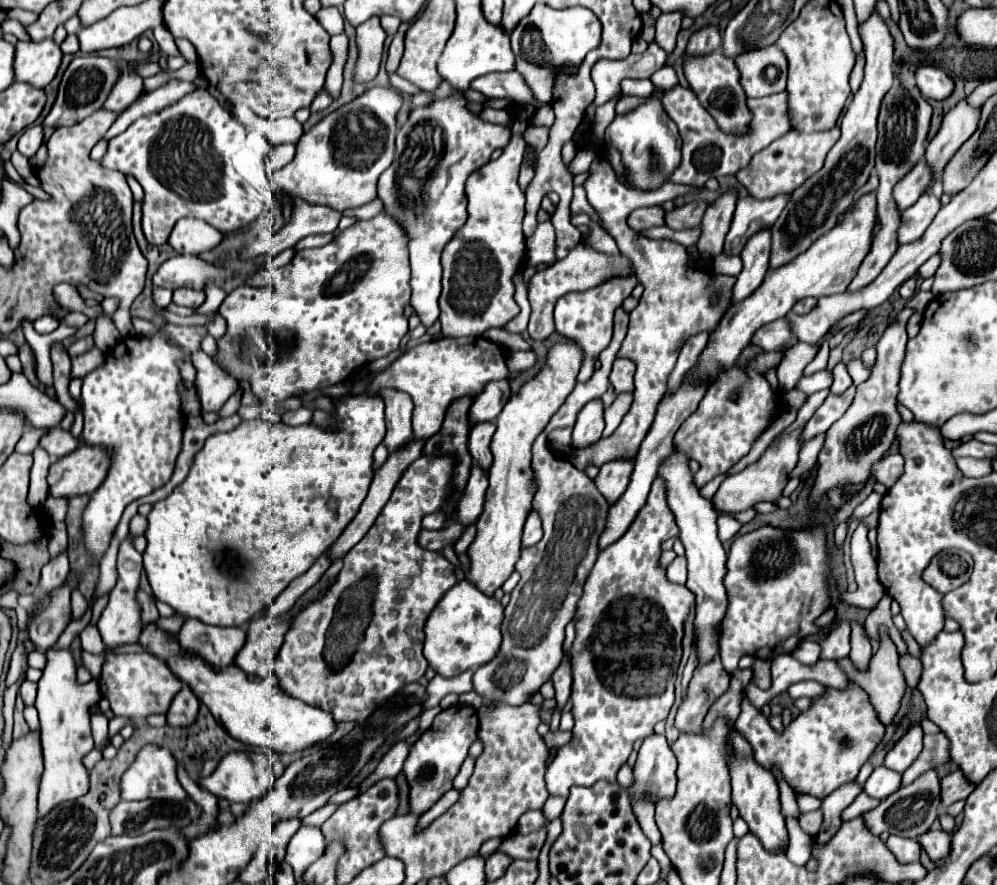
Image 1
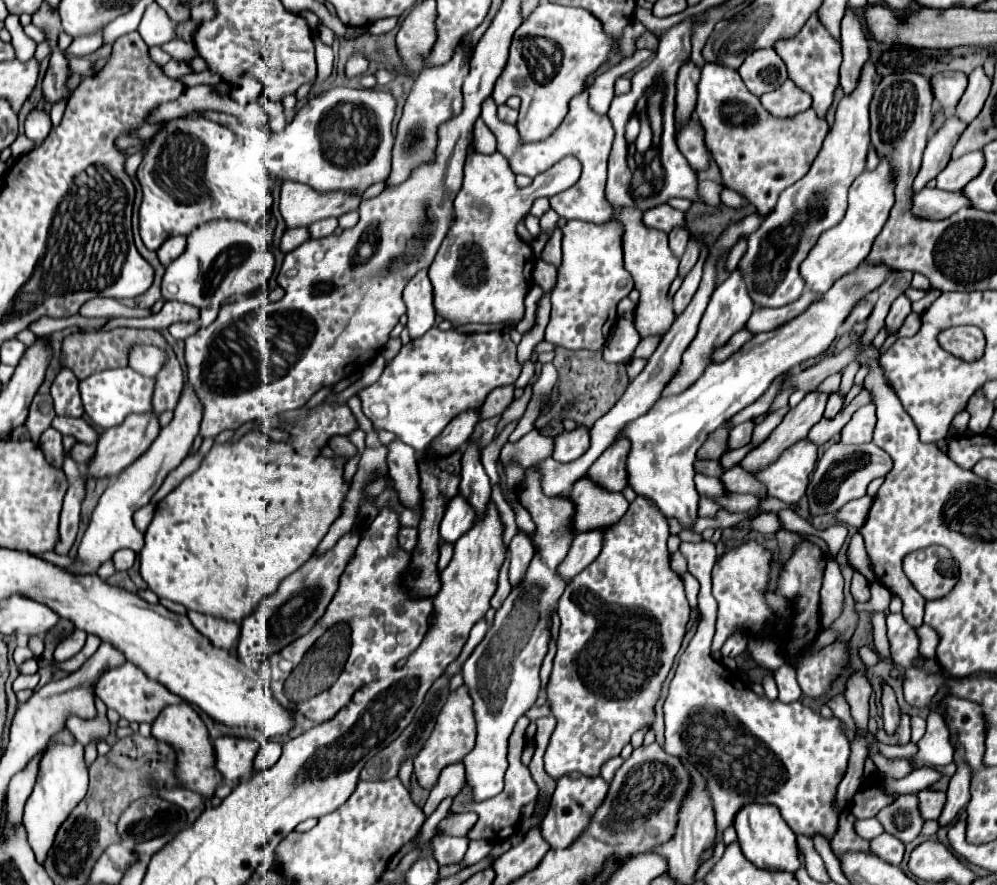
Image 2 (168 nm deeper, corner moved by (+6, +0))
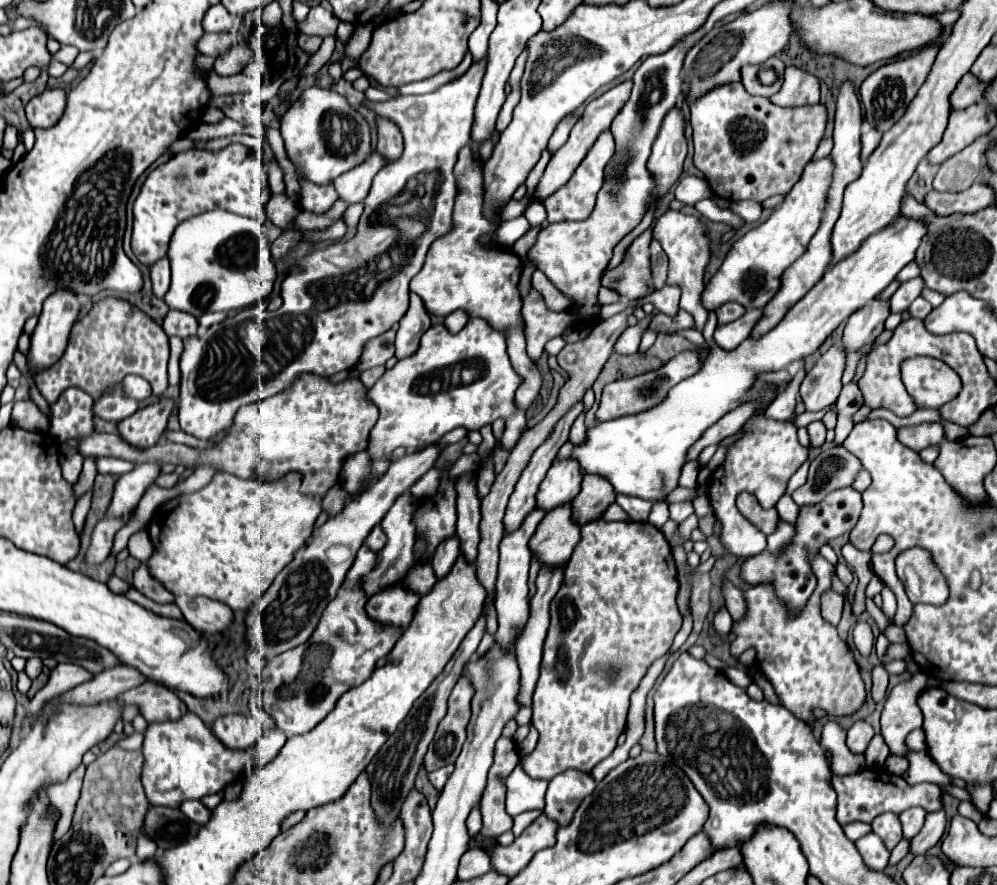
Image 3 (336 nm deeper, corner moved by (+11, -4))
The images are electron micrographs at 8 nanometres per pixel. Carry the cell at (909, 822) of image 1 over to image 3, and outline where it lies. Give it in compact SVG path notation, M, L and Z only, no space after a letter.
M886 812L880 814L874 822L872 822L872 832L878 834L886 848L892 850L900 840L902 840L902 832L900 832L900 818L894 812Z

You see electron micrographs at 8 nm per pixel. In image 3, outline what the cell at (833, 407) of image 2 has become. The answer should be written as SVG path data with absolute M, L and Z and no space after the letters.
M822 420L810 422L808 424L808 434L810 434L812 446L822 446L824 440L826 440L826 426L824 426L824 422Z

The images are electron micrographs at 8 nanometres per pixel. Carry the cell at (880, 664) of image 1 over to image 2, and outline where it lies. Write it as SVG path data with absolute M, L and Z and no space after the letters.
M855 572L853 574L853 582L851 582L851 594L855 598L855 602L867 602L869 600L869 582L863 574Z

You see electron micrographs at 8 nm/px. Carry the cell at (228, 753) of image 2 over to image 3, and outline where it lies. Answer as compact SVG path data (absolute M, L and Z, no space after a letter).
M240 714L218 718L212 726L212 732L230 750L250 750L262 736L262 730L256 720Z

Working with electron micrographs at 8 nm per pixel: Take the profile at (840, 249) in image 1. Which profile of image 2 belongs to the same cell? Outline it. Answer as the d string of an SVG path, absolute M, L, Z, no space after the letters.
M887 156L881 158L879 166L875 170L867 170L861 176L857 176L849 188L849 208L845 218L829 228L829 232L823 232L809 256L801 262L801 276L805 278L805 286L817 294L827 292L833 286L833 280L837 276L843 276L845 272L851 272L861 264L861 260L867 258L871 244L875 236L881 232L883 224L889 218L889 210L895 204L895 180L893 180L893 166Z

